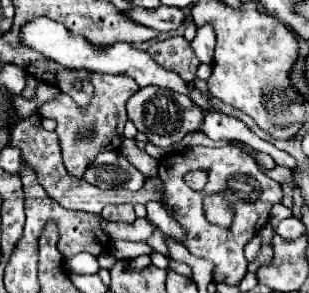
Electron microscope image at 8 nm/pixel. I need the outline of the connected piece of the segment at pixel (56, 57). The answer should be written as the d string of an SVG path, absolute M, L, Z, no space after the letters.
M37 17L31 19L31 23L27 23L25 27L21 27L21 35L19 41L23 47L29 47L41 55L45 55L47 59L53 59L55 63L69 67L69 69L87 69L91 73L113 73L113 75L127 75L131 79L135 79L139 83L139 87L147 87L147 85L157 85L157 87L167 87L173 89L177 93L189 95L201 109L211 109L211 105L207 103L207 97L203 97L197 89L189 89L189 85L179 77L173 75L173 71L165 71L161 65L157 65L145 51L133 47L131 43L113 43L109 47L97 47L93 43L89 43L83 35L73 35L65 25L57 23L57 21L49 21L45 17Z

